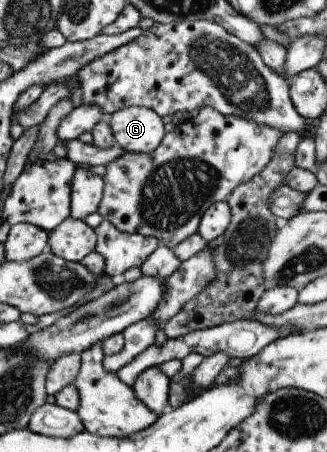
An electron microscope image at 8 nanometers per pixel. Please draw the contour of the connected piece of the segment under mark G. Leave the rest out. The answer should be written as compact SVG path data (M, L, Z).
M122 108L106 119L114 143L125 152L152 153L165 134L162 120L148 108Z

